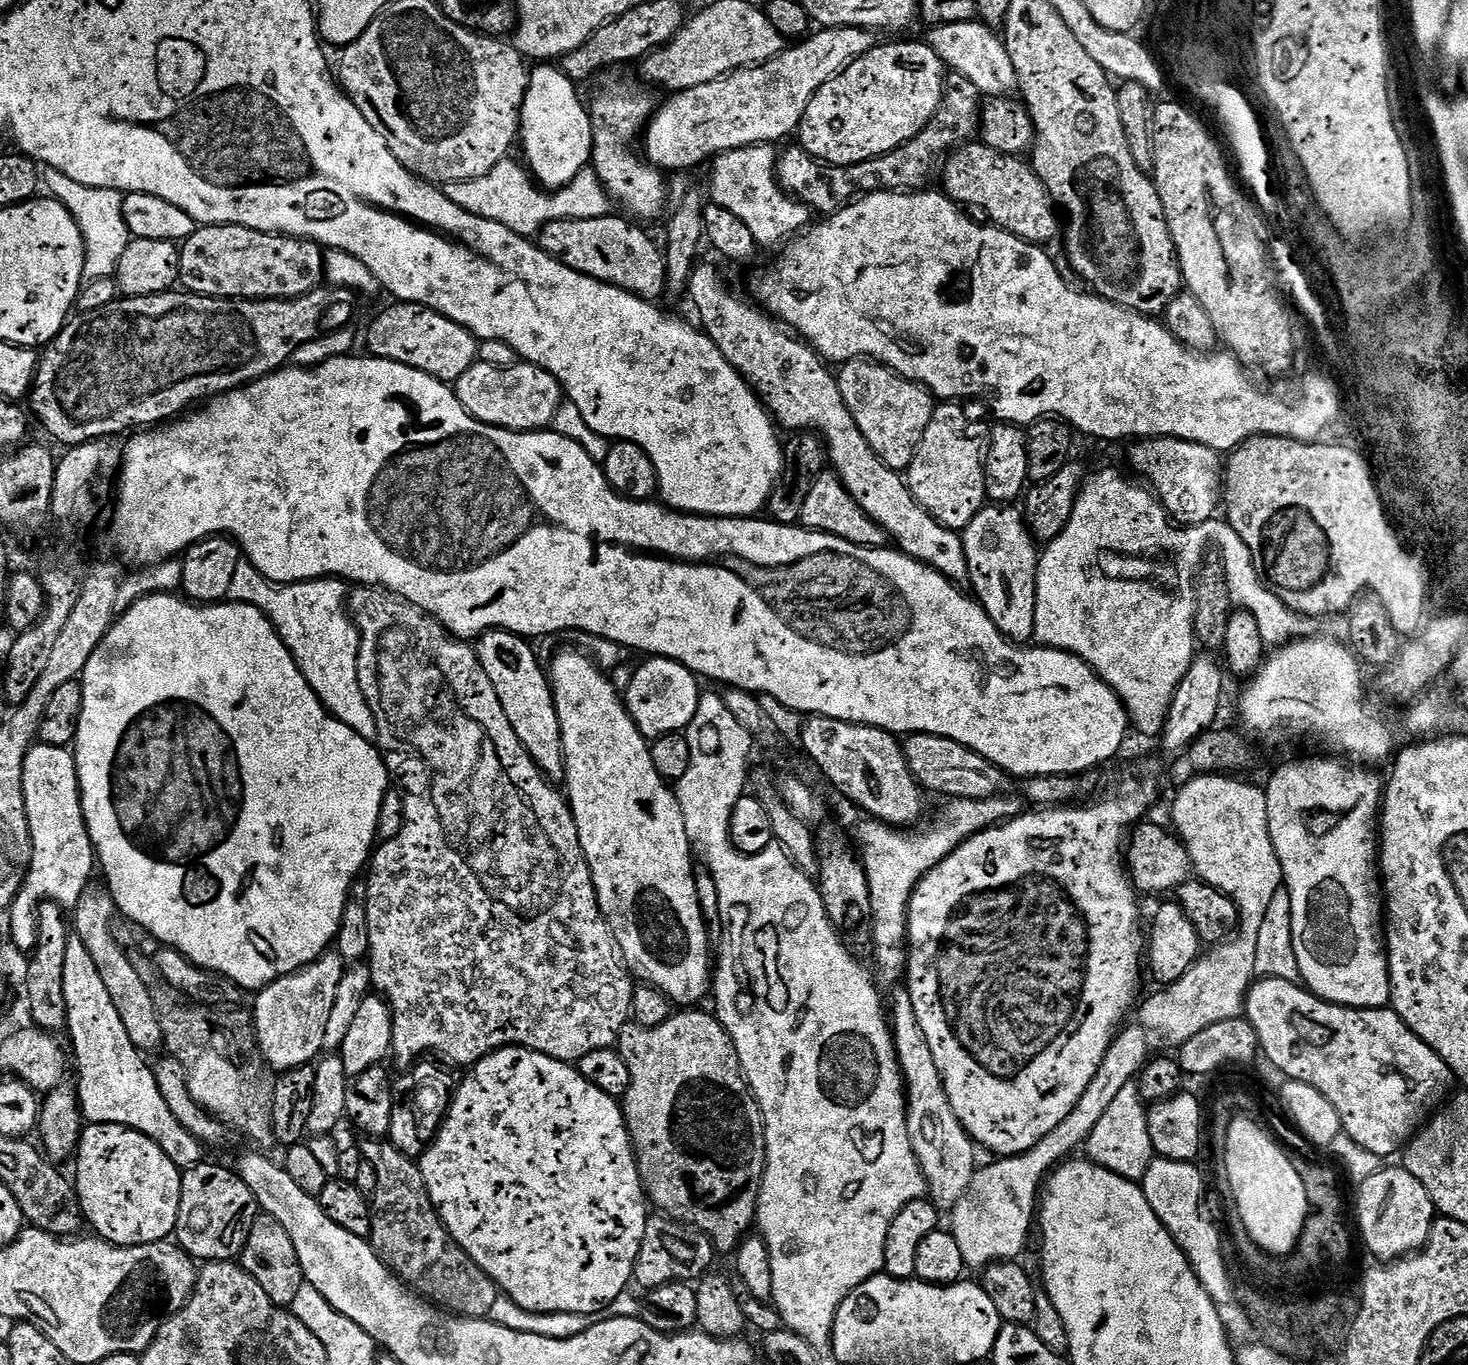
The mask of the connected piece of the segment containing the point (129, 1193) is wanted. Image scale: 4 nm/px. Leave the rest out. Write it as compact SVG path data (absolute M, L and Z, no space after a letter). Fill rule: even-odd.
M88 1124L80 1136L80 1147L76 1150L74 1185L85 1221L97 1237L110 1244L134 1246L135 1244L159 1244L175 1233L176 1219L180 1209L182 1190L181 1169L155 1144L149 1136L136 1132L121 1124Z

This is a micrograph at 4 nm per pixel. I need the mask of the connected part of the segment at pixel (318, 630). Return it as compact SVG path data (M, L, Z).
M241 562L234 574L234 583L230 586L228 600L238 604L249 604L258 609L272 623L274 630L290 650L294 662L300 667L300 673L304 675L317 698L324 703L325 708L362 738L375 741L379 728L376 725L375 714L371 712L367 699L363 697L358 680L361 634L356 621L350 615L346 598L344 602L344 588L345 581L339 578L306 580L303 584L273 584L254 565Z

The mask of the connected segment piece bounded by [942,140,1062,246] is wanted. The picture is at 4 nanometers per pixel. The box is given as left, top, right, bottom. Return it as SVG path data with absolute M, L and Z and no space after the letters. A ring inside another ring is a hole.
M974 140L959 147L946 160L942 190L956 204L966 208L971 208L970 206L982 208L990 216L989 221L993 225L1028 243L1046 246L1048 242L1059 239L1062 224L1055 204L1053 204L1045 184L1025 159L1017 155L1002 154L984 143Z

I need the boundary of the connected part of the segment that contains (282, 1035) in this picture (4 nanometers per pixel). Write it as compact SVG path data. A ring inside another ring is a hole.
M332 950L307 968L278 978L255 993L256 1042L266 1062L277 1073L288 1073L304 1065L311 1065L325 1051L326 1026L329 1025L330 1012L345 971L340 953Z

